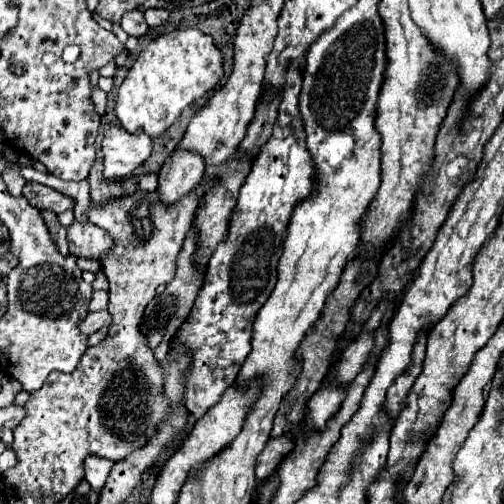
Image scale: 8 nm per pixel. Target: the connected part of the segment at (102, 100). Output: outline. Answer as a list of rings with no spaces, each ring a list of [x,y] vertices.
[[[98,86],[93,87],[91,98],[94,103],[95,111],[102,116],[106,109],[107,94],[98,88]]]

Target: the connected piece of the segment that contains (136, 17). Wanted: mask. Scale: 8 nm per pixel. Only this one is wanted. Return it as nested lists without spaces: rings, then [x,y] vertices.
[[[134,9],[134,11],[124,13],[120,25],[122,25],[122,29],[124,29],[128,35],[134,35],[134,37],[142,37],[142,35],[148,31],[144,13],[142,13],[140,9]]]

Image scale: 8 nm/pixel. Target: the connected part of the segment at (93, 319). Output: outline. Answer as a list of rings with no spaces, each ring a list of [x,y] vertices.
[[[106,309],[104,311],[96,311],[96,313],[88,313],[84,323],[80,325],[80,331],[84,335],[90,335],[90,333],[102,329],[102,327],[108,327],[110,323],[112,323],[112,319],[110,319],[110,313]]]

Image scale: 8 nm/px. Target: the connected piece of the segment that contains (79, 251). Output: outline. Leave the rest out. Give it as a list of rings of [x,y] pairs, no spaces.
[[[74,219],[72,225],[68,227],[68,247],[72,255],[98,259],[100,253],[112,247],[112,239],[108,237],[108,233],[104,233],[104,229],[92,223],[80,223]]]

